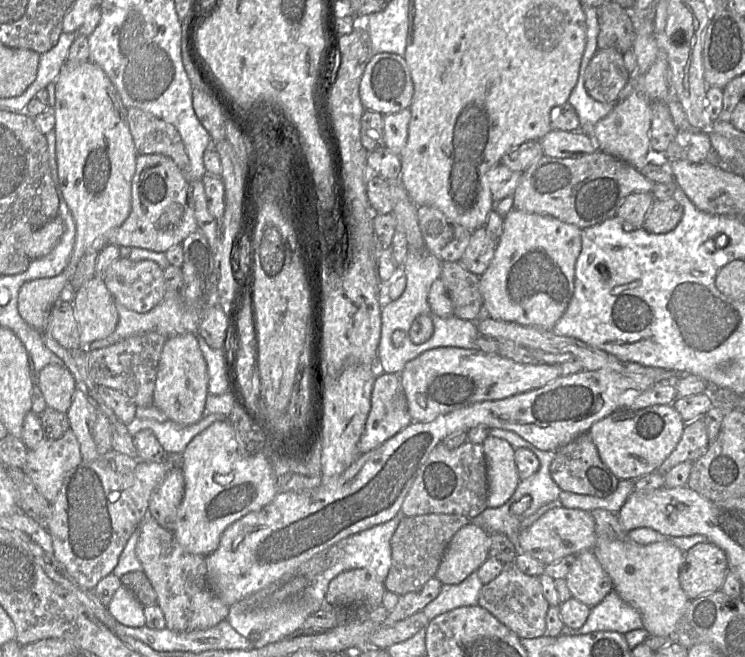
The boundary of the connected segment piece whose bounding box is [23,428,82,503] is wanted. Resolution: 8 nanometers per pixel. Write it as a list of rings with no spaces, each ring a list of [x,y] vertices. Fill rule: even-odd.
[[[69,428],[61,438],[45,438],[36,448],[30,449],[23,470],[37,490],[52,503],[67,473],[81,461],[79,442]]]

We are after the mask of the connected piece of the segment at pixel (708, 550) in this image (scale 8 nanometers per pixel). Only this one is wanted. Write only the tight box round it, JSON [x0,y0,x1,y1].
[679,542,727,601]

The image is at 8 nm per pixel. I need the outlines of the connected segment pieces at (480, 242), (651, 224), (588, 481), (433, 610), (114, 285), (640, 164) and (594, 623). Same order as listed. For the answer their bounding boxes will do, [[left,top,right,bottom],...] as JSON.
[[459,226,497,276],[643,198,683,234],[550,432,620,498],[422,571,483,620],[102,256,183,313],[593,82,651,171],[561,589,642,635]]

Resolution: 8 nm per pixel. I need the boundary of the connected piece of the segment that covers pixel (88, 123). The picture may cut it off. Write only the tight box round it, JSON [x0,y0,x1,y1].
[18,61,137,328]

